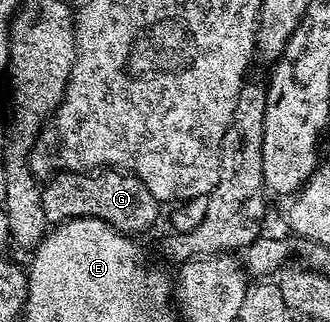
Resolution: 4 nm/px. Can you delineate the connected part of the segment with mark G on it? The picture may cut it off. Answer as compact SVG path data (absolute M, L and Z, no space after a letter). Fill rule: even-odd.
M117 168L89 172L64 170L42 186L42 207L47 223L61 224L74 218L98 218L127 236L139 236L158 218L160 204L136 175Z

